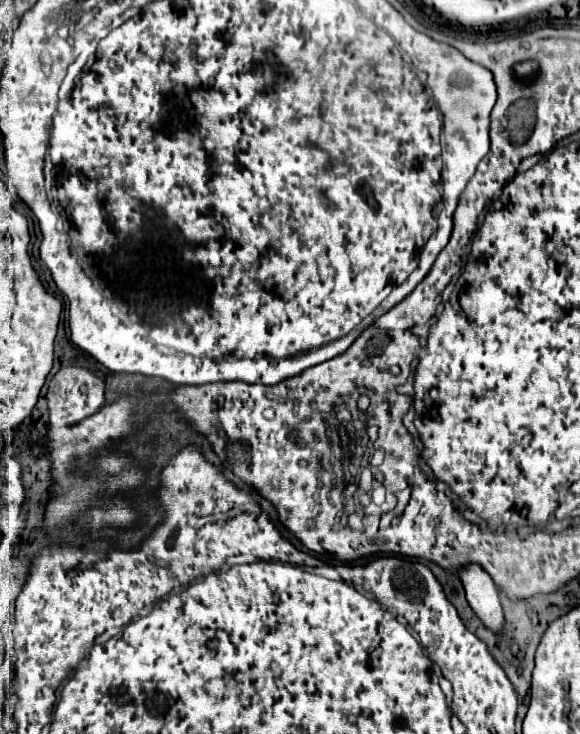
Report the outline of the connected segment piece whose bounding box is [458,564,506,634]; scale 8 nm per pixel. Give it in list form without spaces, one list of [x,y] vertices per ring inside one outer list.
[[[466,566],[460,570],[460,580],[466,590],[466,600],[476,616],[490,628],[494,634],[504,634],[504,612],[498,598],[498,590],[492,578],[480,566]]]

